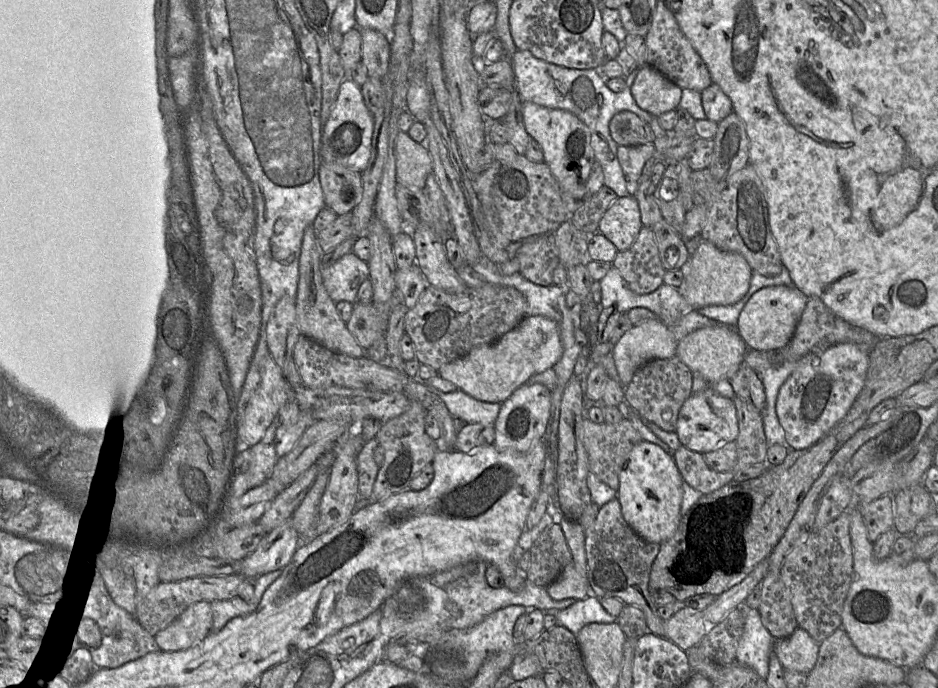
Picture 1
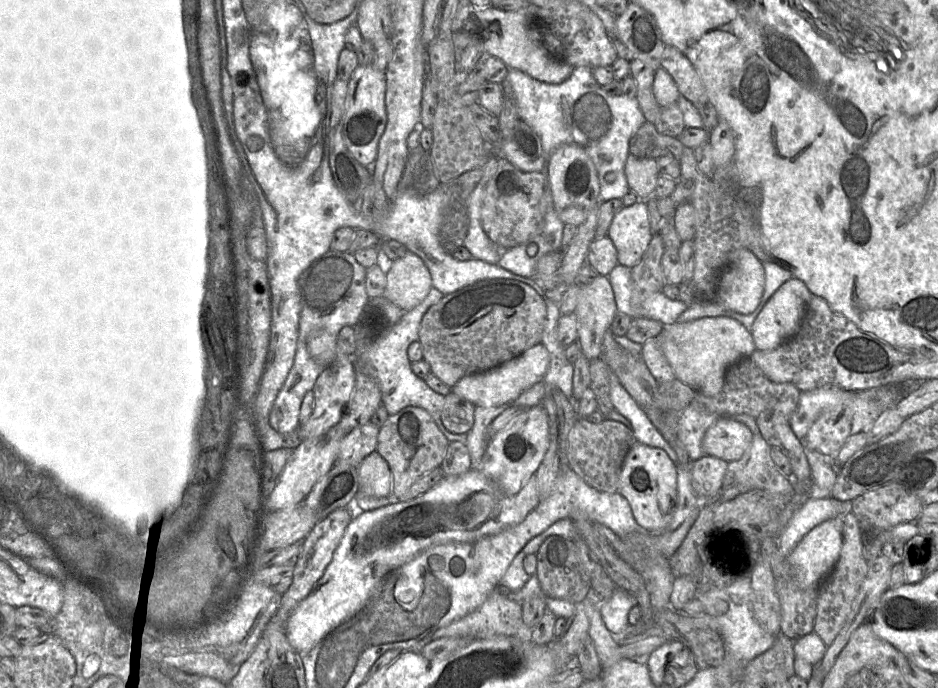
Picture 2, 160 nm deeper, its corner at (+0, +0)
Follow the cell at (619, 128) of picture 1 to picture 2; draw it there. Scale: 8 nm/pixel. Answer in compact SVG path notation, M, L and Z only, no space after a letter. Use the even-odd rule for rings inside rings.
M645 122L629 142L629 152L639 158L672 156L680 162L684 145L677 137L664 135L655 125Z

